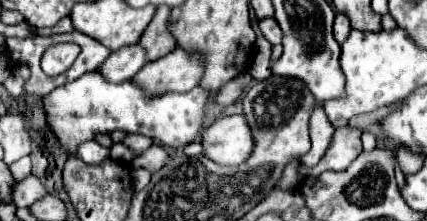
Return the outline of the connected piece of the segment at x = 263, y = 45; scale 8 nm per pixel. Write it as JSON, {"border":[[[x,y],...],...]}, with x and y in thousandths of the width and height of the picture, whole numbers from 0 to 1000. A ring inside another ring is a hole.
{"border":[[[604,167],[600,176],[600,240],[590,258],[590,294],[581,321],[600,367],[614,367],[628,339],[637,339],[632,330],[632,240],[637,240],[637,204],[618,167]]]}

